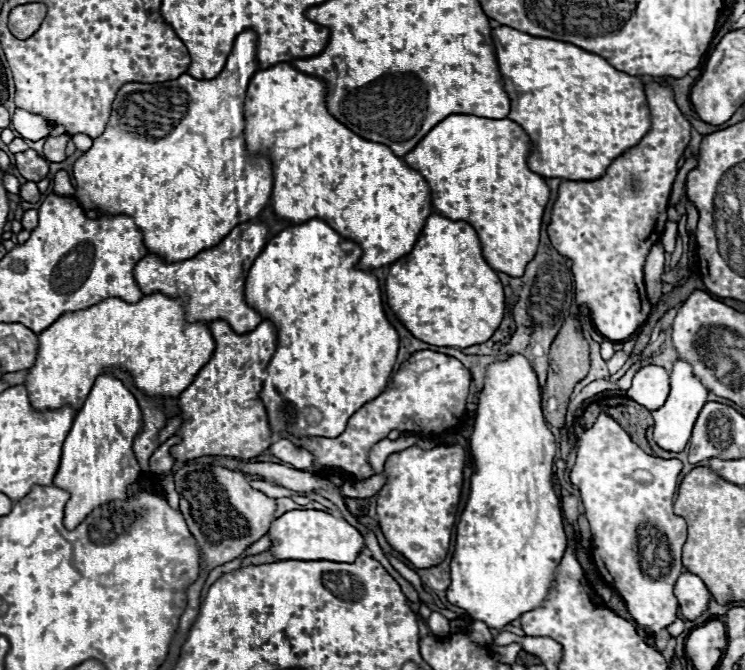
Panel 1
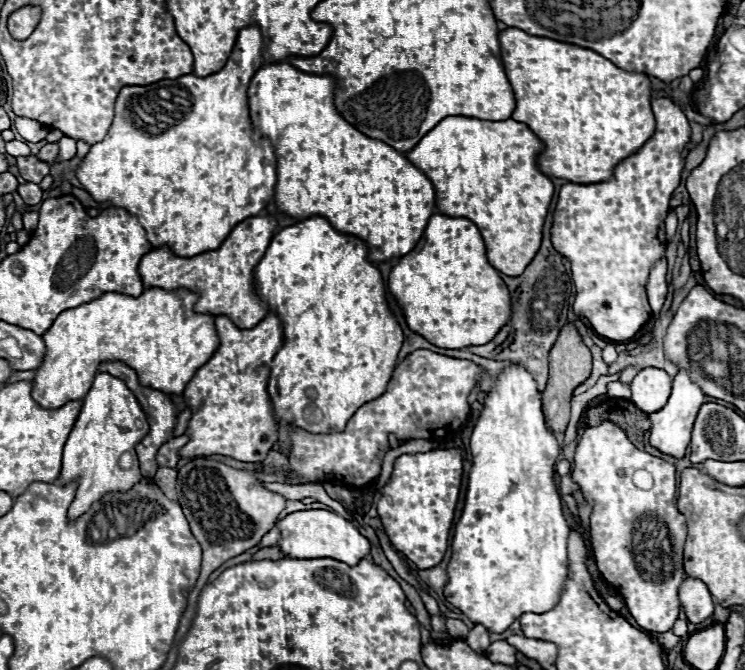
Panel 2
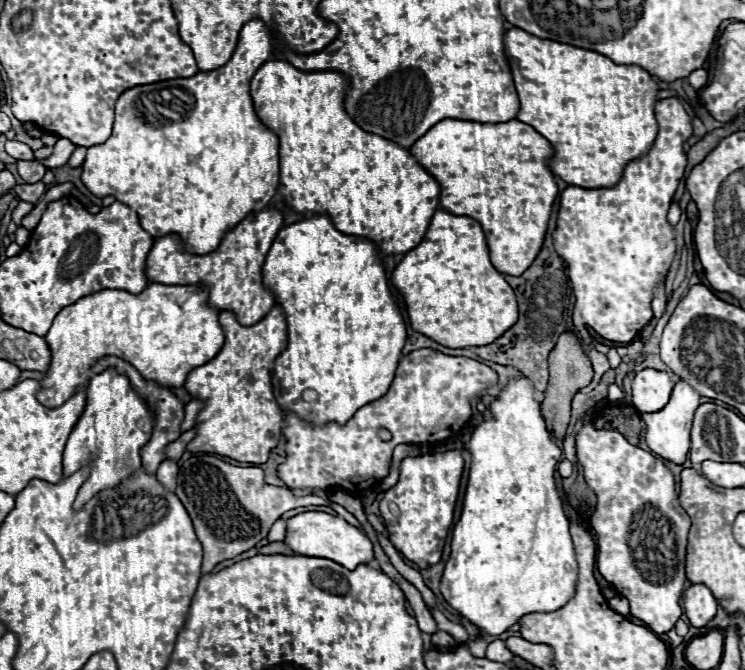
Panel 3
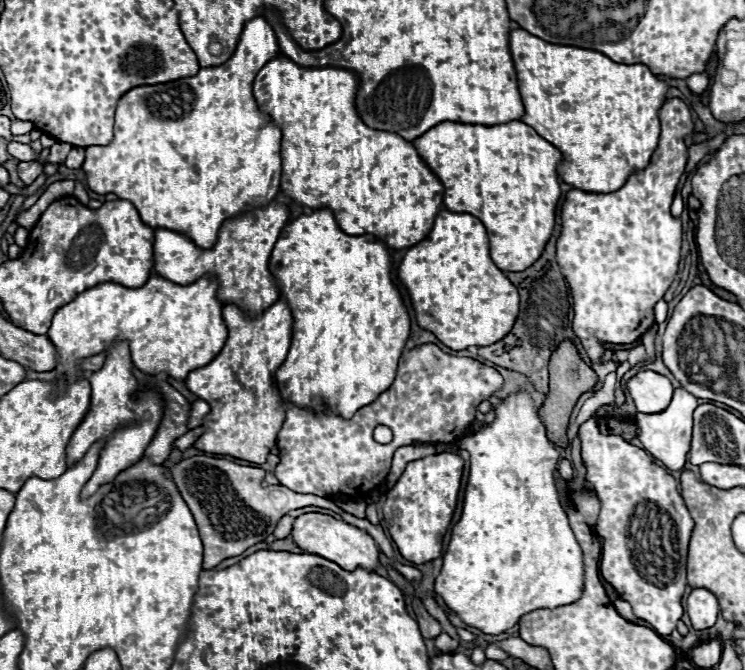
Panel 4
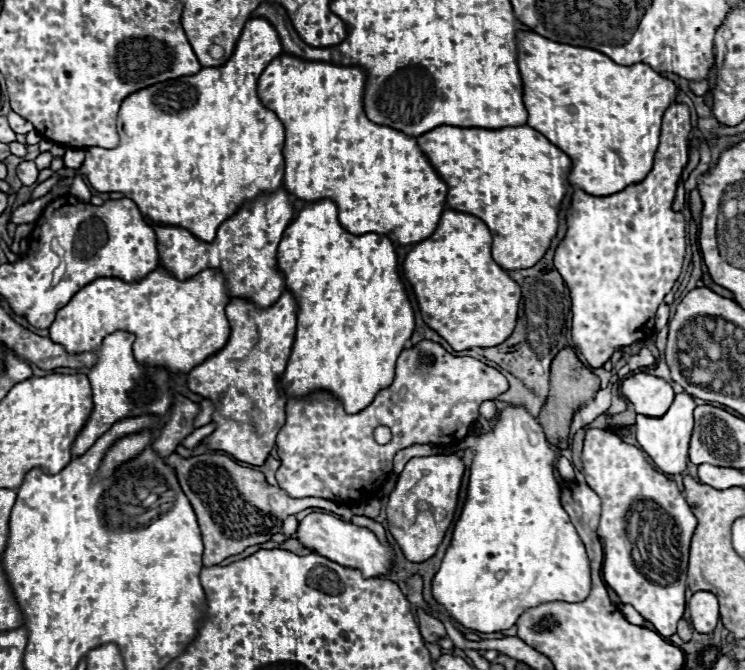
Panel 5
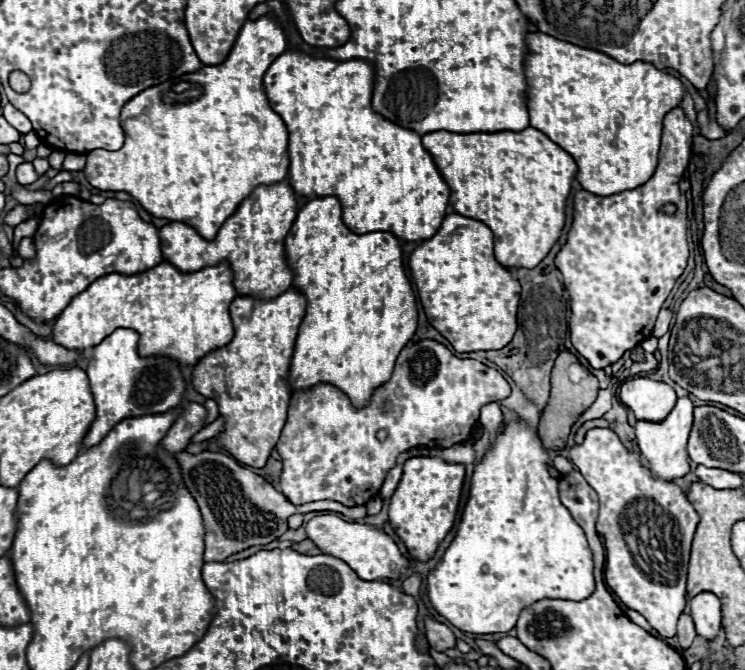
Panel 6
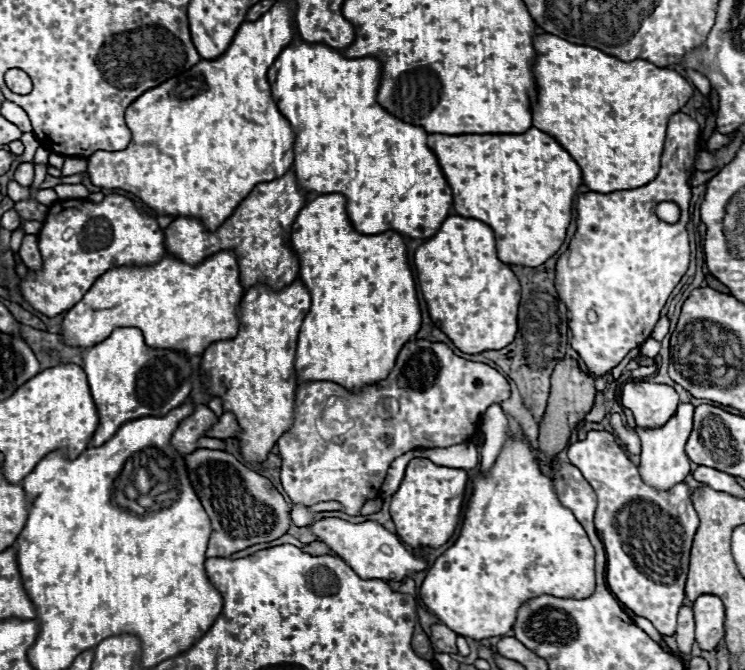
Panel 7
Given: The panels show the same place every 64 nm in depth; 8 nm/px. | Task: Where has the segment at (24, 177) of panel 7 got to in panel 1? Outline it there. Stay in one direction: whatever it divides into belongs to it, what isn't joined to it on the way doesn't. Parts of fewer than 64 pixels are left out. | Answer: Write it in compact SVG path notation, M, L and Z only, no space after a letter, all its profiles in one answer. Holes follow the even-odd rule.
M28 148L26 152L14 154L14 160L16 160L18 172L30 182L40 182L48 174L48 162L32 148Z

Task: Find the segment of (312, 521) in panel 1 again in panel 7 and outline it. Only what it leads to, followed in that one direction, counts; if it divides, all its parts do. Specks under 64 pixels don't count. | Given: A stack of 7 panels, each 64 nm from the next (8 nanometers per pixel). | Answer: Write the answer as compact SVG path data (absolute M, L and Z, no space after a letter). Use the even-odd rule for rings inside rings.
M320 518L310 528L320 542L324 542L336 556L340 556L364 580L380 578L380 580L402 582L410 572L420 572L426 568L424 554L416 554L414 550L404 548L396 534L388 532L384 526L376 522L352 524L340 518Z

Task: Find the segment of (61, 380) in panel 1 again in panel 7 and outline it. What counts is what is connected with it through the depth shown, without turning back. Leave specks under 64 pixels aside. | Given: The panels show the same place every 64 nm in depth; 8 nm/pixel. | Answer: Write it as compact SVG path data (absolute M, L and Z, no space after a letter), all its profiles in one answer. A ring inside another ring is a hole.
M218 252L204 260L198 266L182 264L172 256L164 256L154 266L134 266L134 268L112 268L104 272L92 288L76 302L70 310L66 310L64 320L60 324L60 336L66 346L94 346L102 342L116 326L134 326L144 334L144 342L148 348L170 348L182 352L186 356L202 354L210 344L220 340L232 340L238 334L238 304L244 296L244 288L240 286L238 260L234 252Z

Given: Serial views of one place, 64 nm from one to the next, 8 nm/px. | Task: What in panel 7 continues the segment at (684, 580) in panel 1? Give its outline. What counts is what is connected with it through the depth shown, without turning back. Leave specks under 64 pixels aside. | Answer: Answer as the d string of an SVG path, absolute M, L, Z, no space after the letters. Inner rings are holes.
M702 594L692 604L696 620L696 642L702 650L714 650L724 638L724 606L718 596Z

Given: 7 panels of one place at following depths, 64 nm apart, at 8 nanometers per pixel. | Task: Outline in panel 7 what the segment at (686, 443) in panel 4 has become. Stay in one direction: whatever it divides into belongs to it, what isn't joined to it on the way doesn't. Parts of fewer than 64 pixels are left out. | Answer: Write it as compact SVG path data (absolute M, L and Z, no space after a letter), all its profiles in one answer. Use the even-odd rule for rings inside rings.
M682 402L678 406L676 414L660 428L636 428L636 434L642 442L642 462L640 462L640 474L642 480L654 488L672 488L674 484L684 482L684 478L690 474L690 460L684 452L686 440L693 428L694 406L690 402Z

